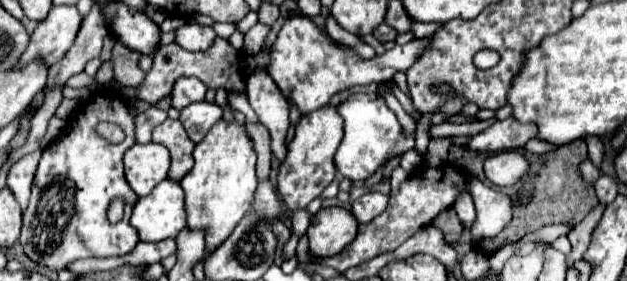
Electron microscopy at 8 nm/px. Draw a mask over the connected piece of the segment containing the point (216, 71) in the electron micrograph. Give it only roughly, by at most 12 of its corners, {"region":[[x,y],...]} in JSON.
{"region":[[218,37],[210,49],[174,43],[154,53],[152,71],[126,99],[156,103],[178,77],[210,89],[244,91],[242,55]]}

